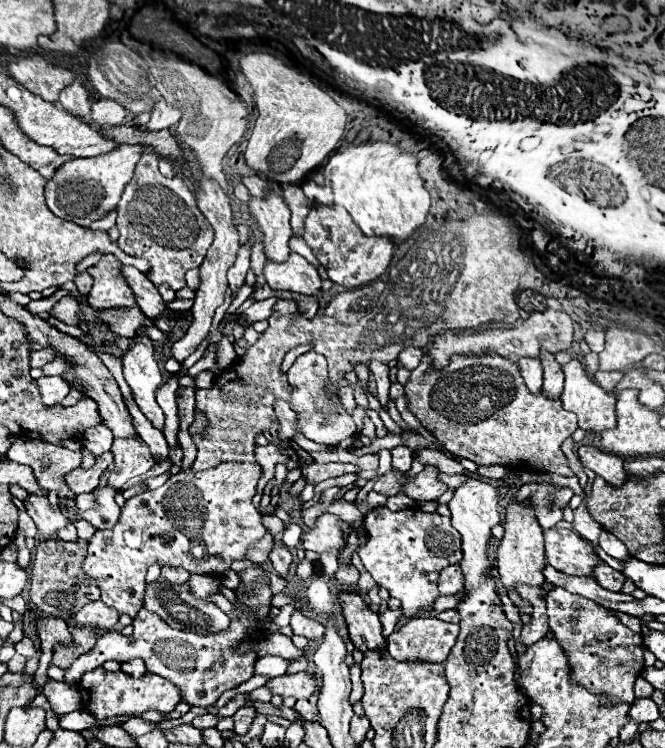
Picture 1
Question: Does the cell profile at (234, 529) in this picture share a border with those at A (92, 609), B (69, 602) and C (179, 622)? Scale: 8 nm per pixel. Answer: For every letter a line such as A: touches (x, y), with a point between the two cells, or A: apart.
A: touches (110, 606)
B: touches (90, 574)
C: touches (143, 596)

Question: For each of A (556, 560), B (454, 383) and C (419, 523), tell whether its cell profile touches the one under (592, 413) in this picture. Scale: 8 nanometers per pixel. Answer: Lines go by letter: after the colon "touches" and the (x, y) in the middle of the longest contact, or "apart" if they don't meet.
A: apart
B: touches (569, 411)
C: apart

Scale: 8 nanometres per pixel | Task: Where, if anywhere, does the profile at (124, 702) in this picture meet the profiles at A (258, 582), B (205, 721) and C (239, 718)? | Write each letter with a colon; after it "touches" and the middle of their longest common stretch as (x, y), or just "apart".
A: touches (168, 680)
B: apart
C: apart

